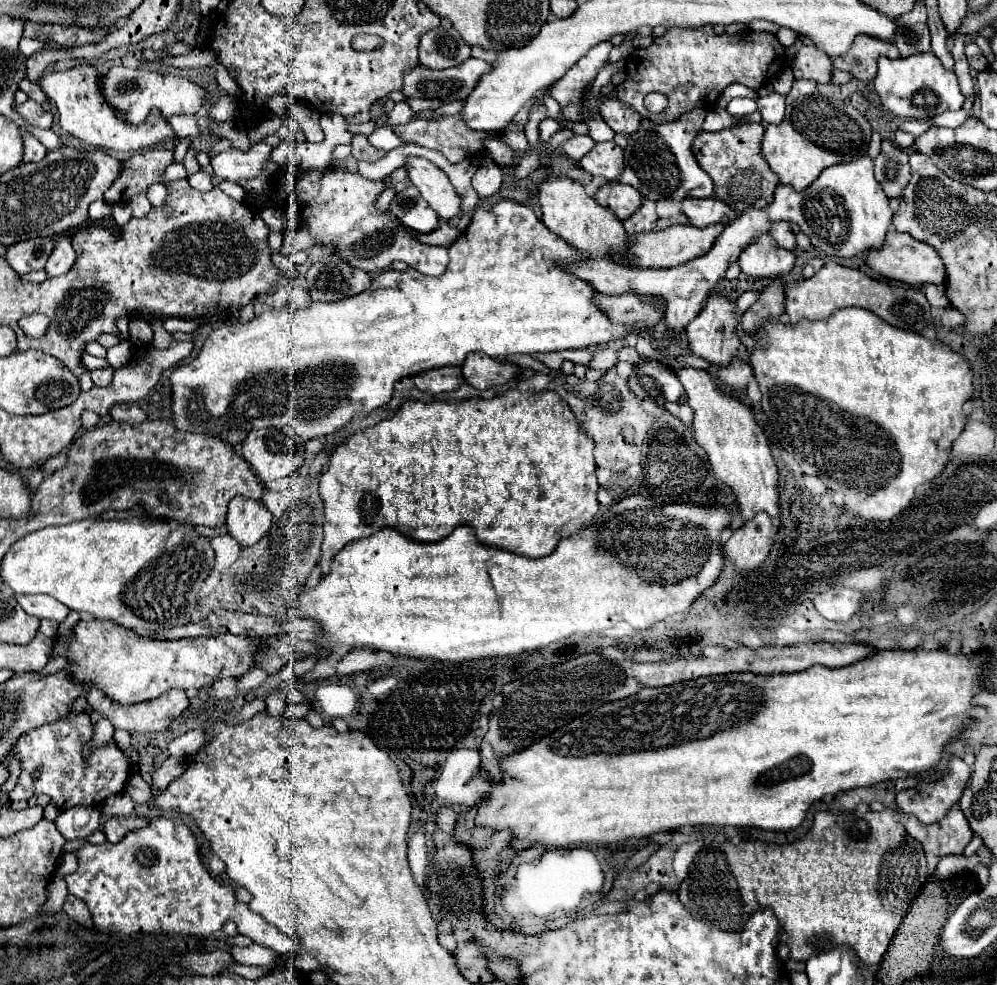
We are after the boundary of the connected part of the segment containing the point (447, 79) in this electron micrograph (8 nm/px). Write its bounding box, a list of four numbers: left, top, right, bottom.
[405,58,491,112]

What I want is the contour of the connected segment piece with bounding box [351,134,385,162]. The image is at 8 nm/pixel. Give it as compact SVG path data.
M355 134L353 136L351 148L353 148L353 156L355 156L357 160L365 160L365 162L375 162L375 160L379 160L379 158L385 154L383 150L373 148L363 134Z

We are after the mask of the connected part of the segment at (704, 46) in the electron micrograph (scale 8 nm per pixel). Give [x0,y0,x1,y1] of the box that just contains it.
[617,24,785,124]

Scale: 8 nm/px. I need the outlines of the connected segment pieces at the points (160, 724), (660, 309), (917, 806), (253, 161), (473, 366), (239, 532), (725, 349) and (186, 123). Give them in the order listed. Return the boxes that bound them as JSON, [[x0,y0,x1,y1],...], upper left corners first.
[[85,688,189,732],[595,296,665,328],[897,758,971,824],[211,142,273,182],[461,352,517,390],[227,496,271,546],[685,296,739,368],[169,116,199,138]]

